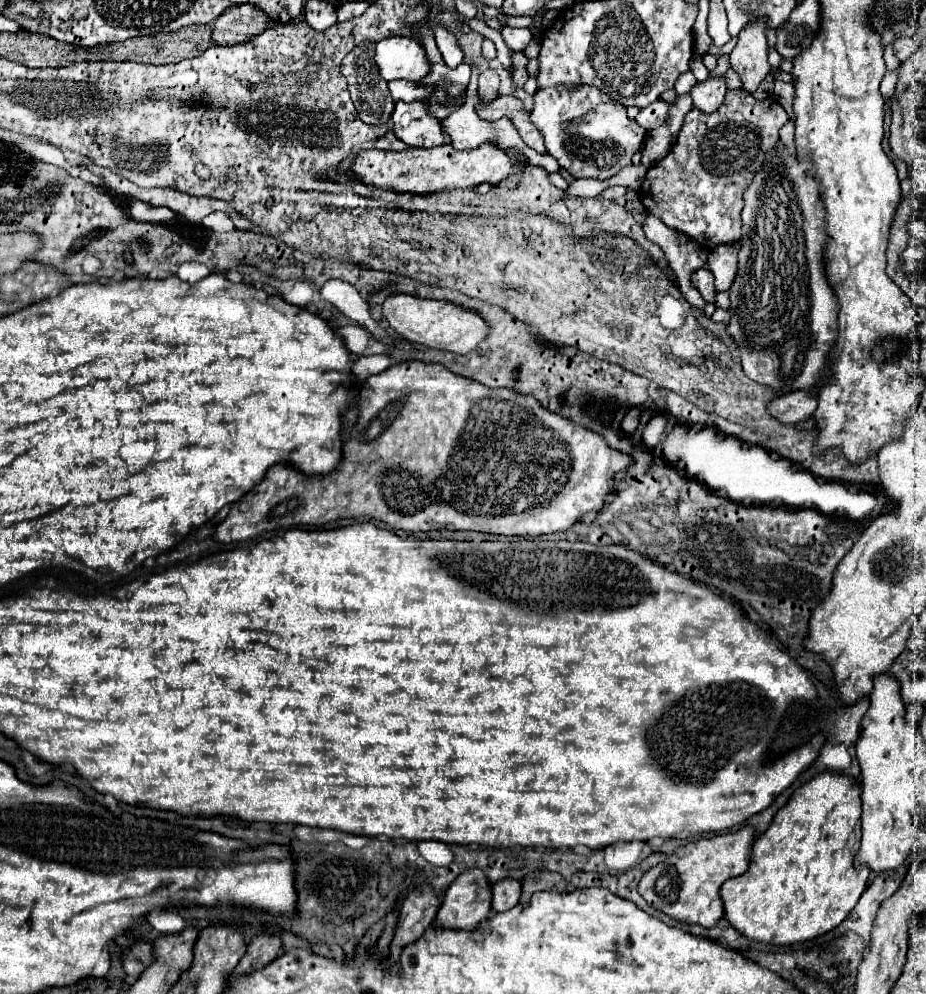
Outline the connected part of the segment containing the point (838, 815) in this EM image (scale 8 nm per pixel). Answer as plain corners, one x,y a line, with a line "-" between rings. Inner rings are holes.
825,771
801,785
789,803
779,809
771,827
753,843
753,857
747,873
727,879
721,887
725,917
745,937
773,945
807,941
835,929
855,907
867,887
869,867
853,865
861,839
861,783
845,773

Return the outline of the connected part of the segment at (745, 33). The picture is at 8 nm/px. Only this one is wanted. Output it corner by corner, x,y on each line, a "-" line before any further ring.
763,19
755,21
751,27
745,27
739,33
739,41
729,55
731,69
737,71
743,83
745,93
755,93
759,83
771,71
767,63
767,39
765,39
767,25

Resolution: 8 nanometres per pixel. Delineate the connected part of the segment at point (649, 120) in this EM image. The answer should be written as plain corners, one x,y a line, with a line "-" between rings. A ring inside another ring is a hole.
657,99
655,103
647,105
645,109
639,111
639,115
635,117
635,121
645,129
645,131
651,131
651,129
657,129
659,125
663,125
667,121
667,111
669,111
669,103

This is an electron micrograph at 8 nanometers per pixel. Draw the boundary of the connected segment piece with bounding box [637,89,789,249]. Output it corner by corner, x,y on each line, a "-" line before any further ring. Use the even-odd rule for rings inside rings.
727,91
723,105
711,113
703,115
701,111
691,109
685,115
683,127
677,135
673,149
665,159
649,167
647,177
639,189
639,199
645,205
645,211
659,217
667,227
677,229
703,247
715,247
719,243
735,243
741,235
739,211
743,209
743,187
751,183
751,175
757,171
759,163
765,161
765,155
777,145
779,129
787,123
785,109
777,103
775,97
757,101
743,91

